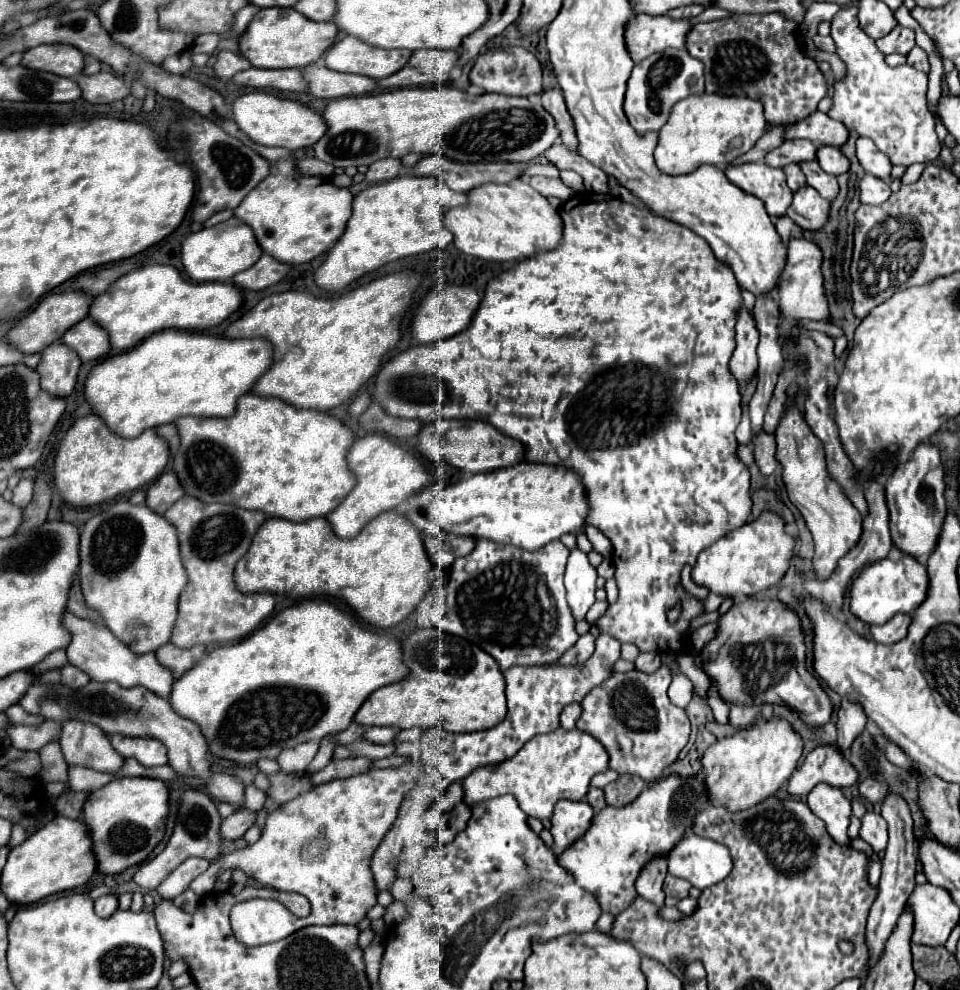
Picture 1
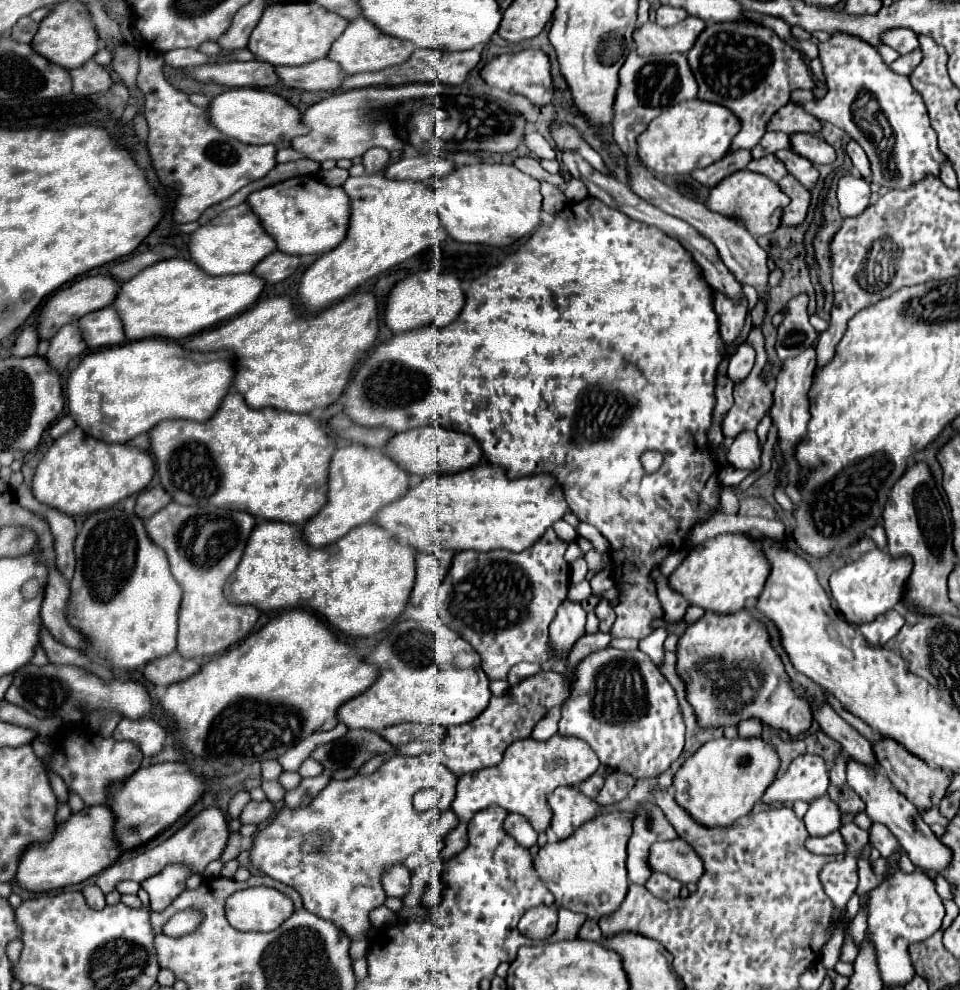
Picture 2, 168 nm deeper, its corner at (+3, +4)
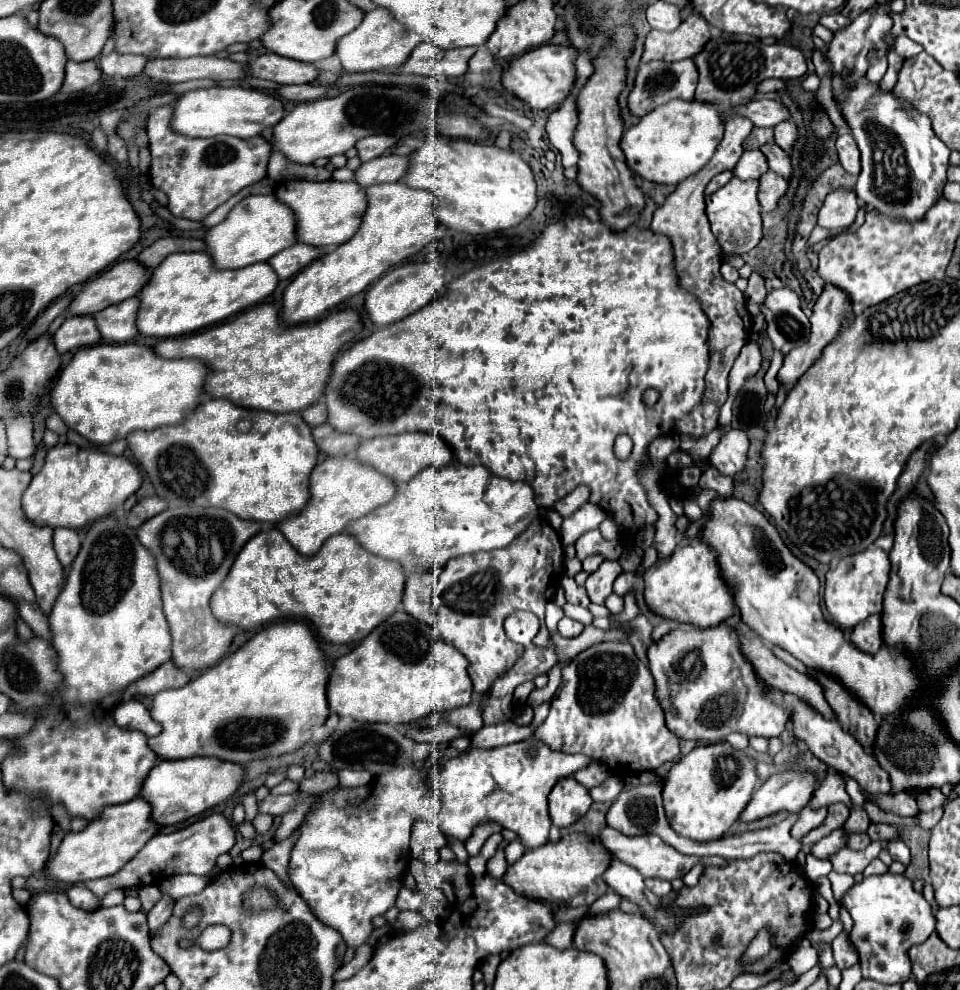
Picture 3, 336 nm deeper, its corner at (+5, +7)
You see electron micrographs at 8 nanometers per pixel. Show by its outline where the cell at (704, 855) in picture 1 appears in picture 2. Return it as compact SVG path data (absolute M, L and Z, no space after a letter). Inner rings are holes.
M680 839L654 843L648 853L648 865L654 873L666 873L684 885L696 883L702 877L702 859Z

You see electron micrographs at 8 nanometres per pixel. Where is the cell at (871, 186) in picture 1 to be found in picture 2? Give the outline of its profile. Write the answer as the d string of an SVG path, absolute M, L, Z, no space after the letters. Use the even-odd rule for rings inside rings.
M856 173L846 175L838 181L838 189L836 189L836 199L838 199L838 211L842 215L842 219L848 217L856 217L860 215L870 201L870 183L862 181L862 177L858 177Z

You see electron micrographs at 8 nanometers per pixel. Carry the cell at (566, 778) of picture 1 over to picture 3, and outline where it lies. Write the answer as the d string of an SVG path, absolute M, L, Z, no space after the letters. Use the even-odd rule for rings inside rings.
M528 738L490 750L476 748L458 754L442 766L436 764L432 767L430 788L444 802L440 814L442 832L464 842L478 822L494 820L504 828L520 834L528 848L542 846L548 840L548 830L552 826L546 812L546 796L560 778L576 774L576 770L588 766L590 762L592 760L584 758L584 754L548 750L544 742Z

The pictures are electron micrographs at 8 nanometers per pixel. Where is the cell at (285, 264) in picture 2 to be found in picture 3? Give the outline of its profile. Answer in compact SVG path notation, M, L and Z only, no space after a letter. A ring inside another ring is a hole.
M294 244L294 246L278 252L276 256L272 256L268 260L268 264L274 268L274 272L278 274L280 280L286 280L286 278L294 276L296 272L300 272L304 266L308 266L316 256L318 256L318 248L306 246L306 244Z

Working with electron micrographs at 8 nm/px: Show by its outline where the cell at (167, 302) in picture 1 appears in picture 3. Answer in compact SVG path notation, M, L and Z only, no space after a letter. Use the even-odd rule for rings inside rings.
M206 252L170 254L168 258L164 258L164 262L160 262L160 266L156 266L156 270L152 270L148 282L138 292L140 306L138 306L138 314L136 314L136 328L142 336L154 336L154 338L184 336L184 334L196 332L200 328L218 324L242 310L258 304L260 300L264 300L266 296L272 294L276 284L278 284L278 276L266 262L252 264L252 266L246 266L240 270L216 270L210 264L210 256Z

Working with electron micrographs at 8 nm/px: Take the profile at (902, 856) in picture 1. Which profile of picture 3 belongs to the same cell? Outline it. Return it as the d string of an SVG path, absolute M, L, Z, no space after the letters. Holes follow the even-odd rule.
M740 636L740 642L742 642L742 650L744 650L746 658L756 666L756 672L770 686L774 686L776 690L780 690L784 694L798 696L802 702L812 706L824 718L838 720L836 714L832 714L832 708L828 706L828 702L824 702L824 692L814 680L796 672L794 668L784 664L780 658L776 658L760 638L750 640L750 638Z

